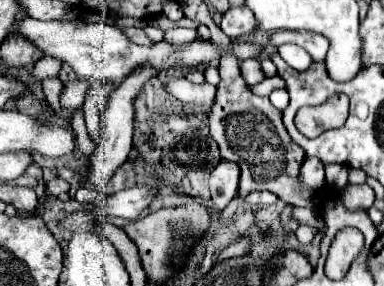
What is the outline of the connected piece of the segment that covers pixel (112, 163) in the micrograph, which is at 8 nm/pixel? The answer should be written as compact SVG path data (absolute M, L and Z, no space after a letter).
M143 66L139 68L137 72L133 72L131 76L127 76L123 80L123 84L111 92L109 96L109 102L107 102L107 110L103 112L103 118L105 118L105 126L103 126L103 134L101 134L101 142L97 146L97 152L95 152L95 158L89 166L89 172L87 172L87 182L105 190L113 178L113 174L117 172L117 168L121 164L127 162L127 156L131 152L131 138L133 138L133 98L137 96L137 92L141 90L141 86L145 84L145 80L149 78L155 78L157 72L149 66Z

